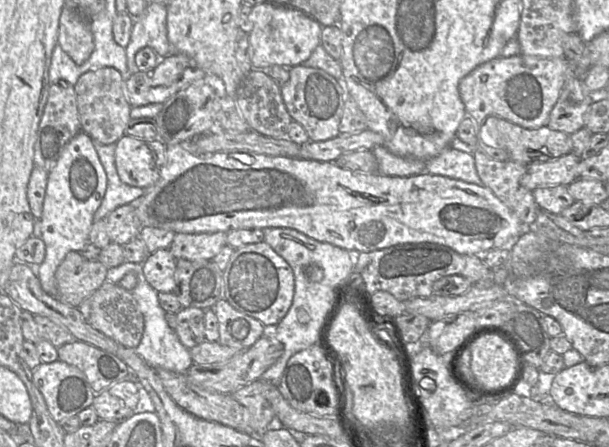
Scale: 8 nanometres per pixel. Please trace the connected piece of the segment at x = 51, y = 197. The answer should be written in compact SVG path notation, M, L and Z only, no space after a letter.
M81 131L73 139L71 139L69 141L69 143L64 148L61 156L59 157L56 165L48 173L48 183L47 183L46 193L45 193L45 197L44 197L44 202L43 202L43 211L42 211L42 215L39 219L41 222L41 231L42 231L41 239L43 240L43 242L45 244L45 258L39 266L32 266L32 267L35 267L35 269L36 269L36 275L39 279L39 282L41 284L43 291L45 293L47 293L48 295L56 297L57 286L56 286L55 272L56 272L57 268L59 267L59 265L61 264L61 262L64 260L67 253L71 252L71 251L80 252L83 249L83 247L87 243L89 243L90 229L91 229L92 224L94 223L93 217L94 217L95 212L99 208L102 200L103 200L103 197L104 197L105 192L106 192L106 188L107 188L106 173L105 173L105 170L100 162L97 151L95 150L94 141L88 134Z

